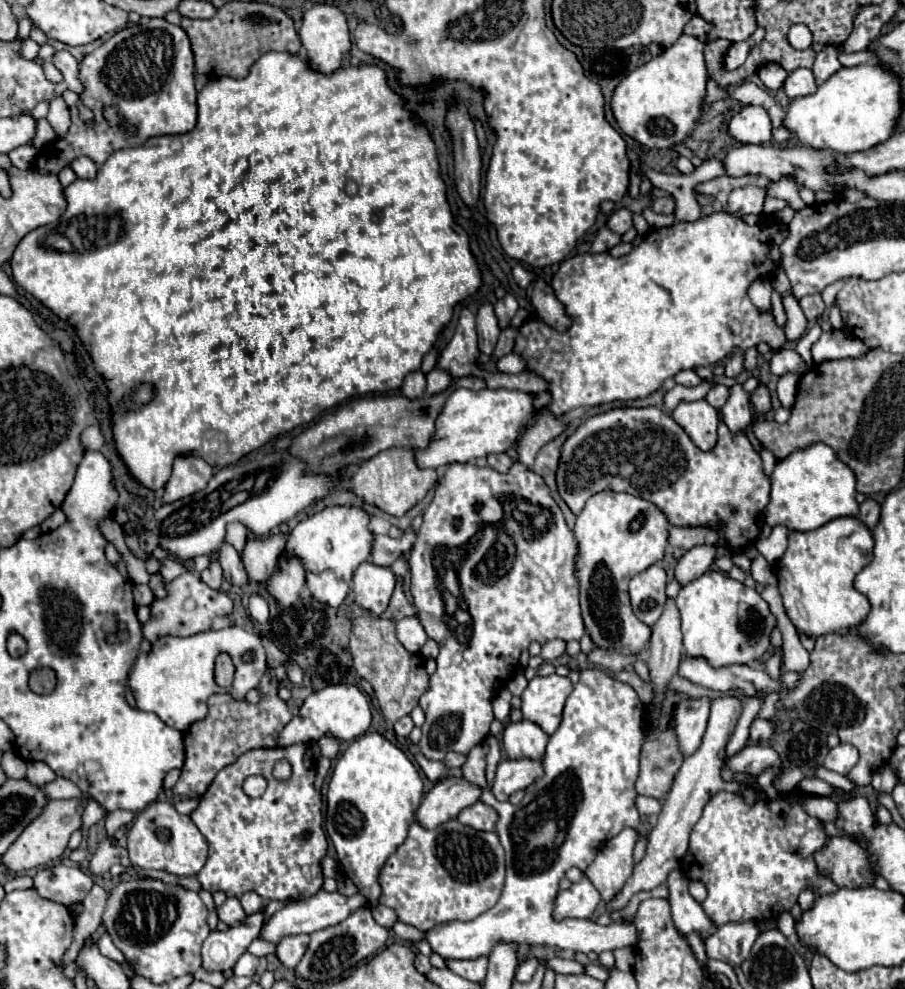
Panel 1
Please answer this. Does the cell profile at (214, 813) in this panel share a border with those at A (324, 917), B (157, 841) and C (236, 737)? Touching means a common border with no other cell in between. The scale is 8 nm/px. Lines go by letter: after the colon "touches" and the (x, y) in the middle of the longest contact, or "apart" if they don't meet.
A: touches (306, 898)
B: touches (205, 838)
C: touches (233, 762)

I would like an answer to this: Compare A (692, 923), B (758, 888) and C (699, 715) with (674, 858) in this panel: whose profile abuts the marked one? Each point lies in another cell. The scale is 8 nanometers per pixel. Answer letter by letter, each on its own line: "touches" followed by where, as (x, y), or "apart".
A: touches (670, 872)
B: touches (699, 817)
C: touches (704, 733)

